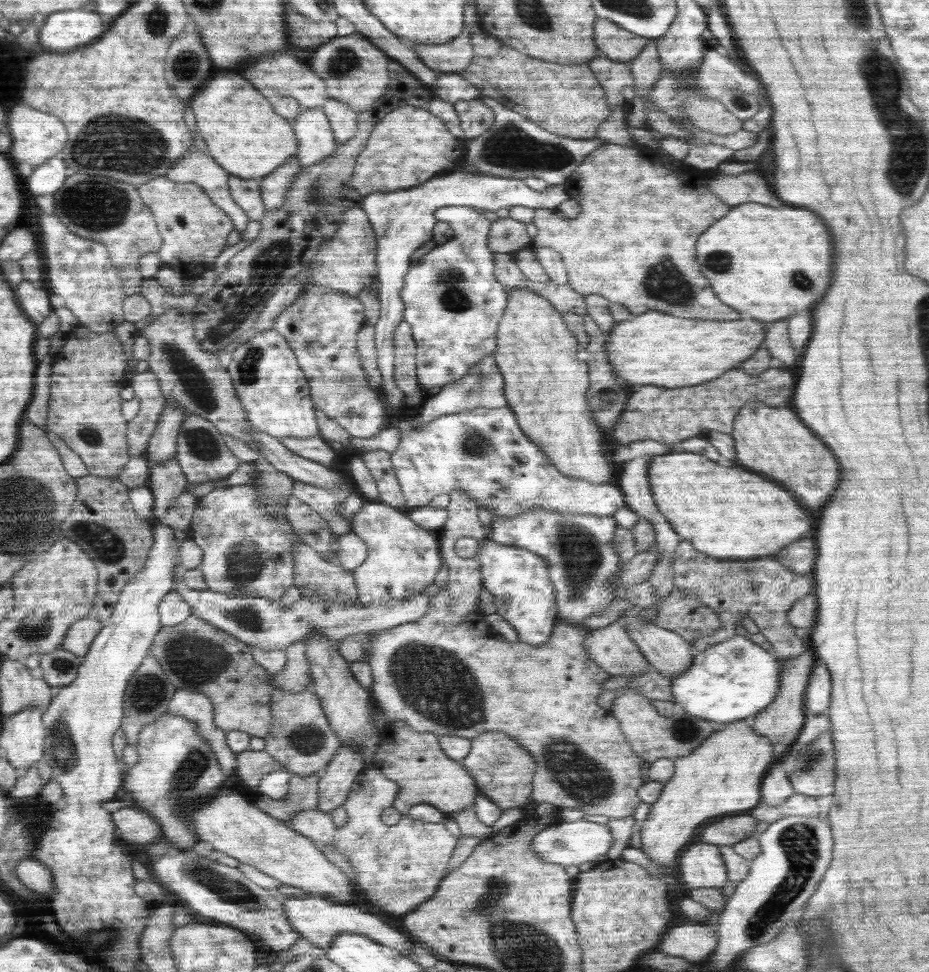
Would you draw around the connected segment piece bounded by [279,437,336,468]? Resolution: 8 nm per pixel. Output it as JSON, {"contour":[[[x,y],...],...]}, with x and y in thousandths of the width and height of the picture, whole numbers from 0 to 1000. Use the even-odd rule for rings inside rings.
{"contour":[[[305,450],[300,455],[310,463],[356,481],[360,478],[360,458],[344,450]]]}

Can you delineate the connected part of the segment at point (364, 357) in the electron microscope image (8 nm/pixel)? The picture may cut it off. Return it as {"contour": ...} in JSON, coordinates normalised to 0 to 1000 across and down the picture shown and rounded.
{"contour":[[[395,334],[386,341],[384,347],[386,368],[395,385],[397,397],[405,400],[412,395],[412,385],[406,376],[405,340],[400,334]]]}

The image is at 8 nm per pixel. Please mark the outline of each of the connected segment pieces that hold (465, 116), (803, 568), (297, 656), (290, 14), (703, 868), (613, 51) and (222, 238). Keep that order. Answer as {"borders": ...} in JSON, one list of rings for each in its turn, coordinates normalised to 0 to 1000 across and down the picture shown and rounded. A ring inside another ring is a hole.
{"borders":[[[[494,103],[488,109],[495,119],[496,130],[499,132],[497,142],[501,144],[521,138],[532,128],[533,116],[527,105],[523,103]]],[[[863,553],[842,564],[835,570],[835,576],[857,591],[870,591],[876,584],[879,572],[878,560],[872,553]]],[[[319,660],[307,671],[308,687],[295,695],[295,700],[307,711],[324,713],[337,703],[334,684],[329,677],[329,660]]],[[[316,9],[307,10],[307,29],[312,35],[312,45],[325,49],[325,56],[335,55],[334,49],[342,49],[355,43],[362,37],[362,27],[357,22],[335,22],[332,17],[321,14]]],[[[747,866],[731,882],[730,899],[733,912],[746,914],[779,914],[785,903],[772,869]]],[[[644,19],[638,25],[638,32],[643,51],[656,61],[667,64],[679,63],[700,43],[700,40],[652,20]]],[[[174,181],[166,183],[165,186],[161,186],[156,190],[149,191],[147,195],[151,198],[152,207],[155,208],[156,211],[159,212],[163,217],[165,217],[165,221],[168,222],[169,233],[172,235],[173,244],[177,246],[174,248],[173,255],[168,258],[168,261],[170,261],[170,263],[174,265],[174,270],[179,274],[185,275],[186,277],[194,279],[199,284],[200,288],[208,288],[210,285],[213,285],[219,280],[221,280],[221,278],[223,277],[222,272],[228,272],[228,270],[233,267],[233,263],[235,263],[235,261],[237,261],[237,259],[241,257],[243,245],[245,245],[245,241],[250,239],[250,226],[248,225],[248,222],[243,221],[242,217],[240,217],[238,213],[234,211],[234,209],[229,208],[229,205],[226,204],[220,195],[217,195],[216,191],[213,191],[209,188],[187,188],[183,186],[183,184],[179,184],[178,181]]]]}

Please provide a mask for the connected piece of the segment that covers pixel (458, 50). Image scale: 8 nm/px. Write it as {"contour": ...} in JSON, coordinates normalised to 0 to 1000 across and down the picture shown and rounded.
{"contour":[[[506,1],[501,6],[501,23],[499,23],[499,33],[493,35],[492,38],[489,38],[485,43],[476,44],[471,46],[465,45],[443,45],[447,49],[450,60],[465,72],[468,72],[474,75],[493,75],[495,72],[504,70],[504,67],[507,66],[509,49],[507,46],[507,36],[506,33],[508,27],[513,23],[513,10],[508,1]]]}

